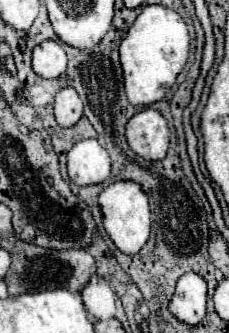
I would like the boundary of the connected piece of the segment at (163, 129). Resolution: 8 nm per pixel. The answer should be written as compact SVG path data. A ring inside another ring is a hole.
M153 107L133 115L127 123L127 143L145 161L161 161L169 149L167 119Z

